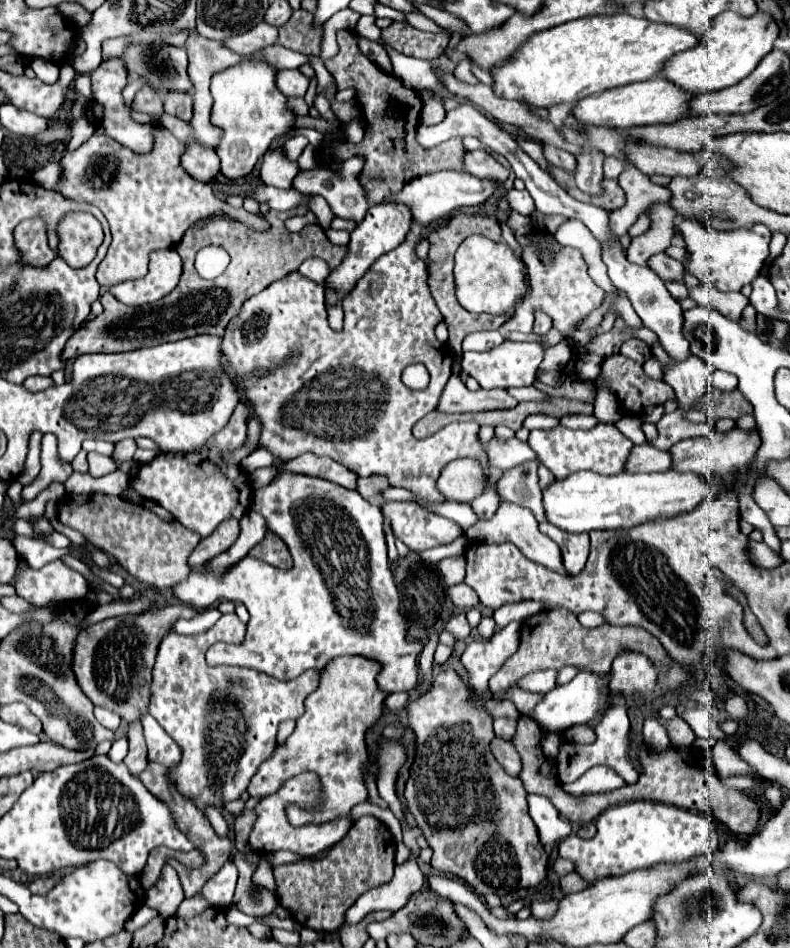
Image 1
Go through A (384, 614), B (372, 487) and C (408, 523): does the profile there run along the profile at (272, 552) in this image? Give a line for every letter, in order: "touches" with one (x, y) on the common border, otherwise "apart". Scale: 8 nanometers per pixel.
A: touches (280, 537)
B: apart
C: apart

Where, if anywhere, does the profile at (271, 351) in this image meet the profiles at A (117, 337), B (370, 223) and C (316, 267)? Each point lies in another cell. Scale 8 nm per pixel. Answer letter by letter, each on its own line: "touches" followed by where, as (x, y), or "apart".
A: touches (251, 296)
B: touches (373, 264)
C: touches (309, 278)

